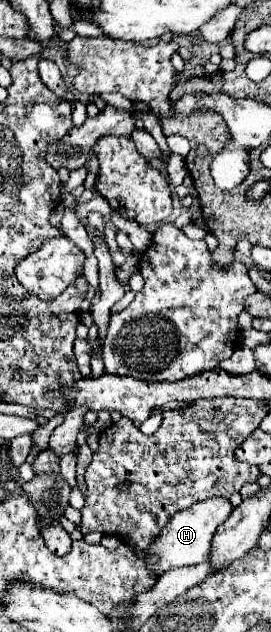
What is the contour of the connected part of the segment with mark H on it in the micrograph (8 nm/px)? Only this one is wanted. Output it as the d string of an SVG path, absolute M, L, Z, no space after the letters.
M213 497L213 499L205 499L205 501L195 503L187 511L175 513L171 517L171 521L163 527L161 535L157 535L155 541L149 545L149 549L145 551L145 565L147 565L147 569L155 577L159 577L165 571L175 569L175 567L187 567L187 565L205 563L215 531L229 517L231 511L233 511L233 505L227 499Z

